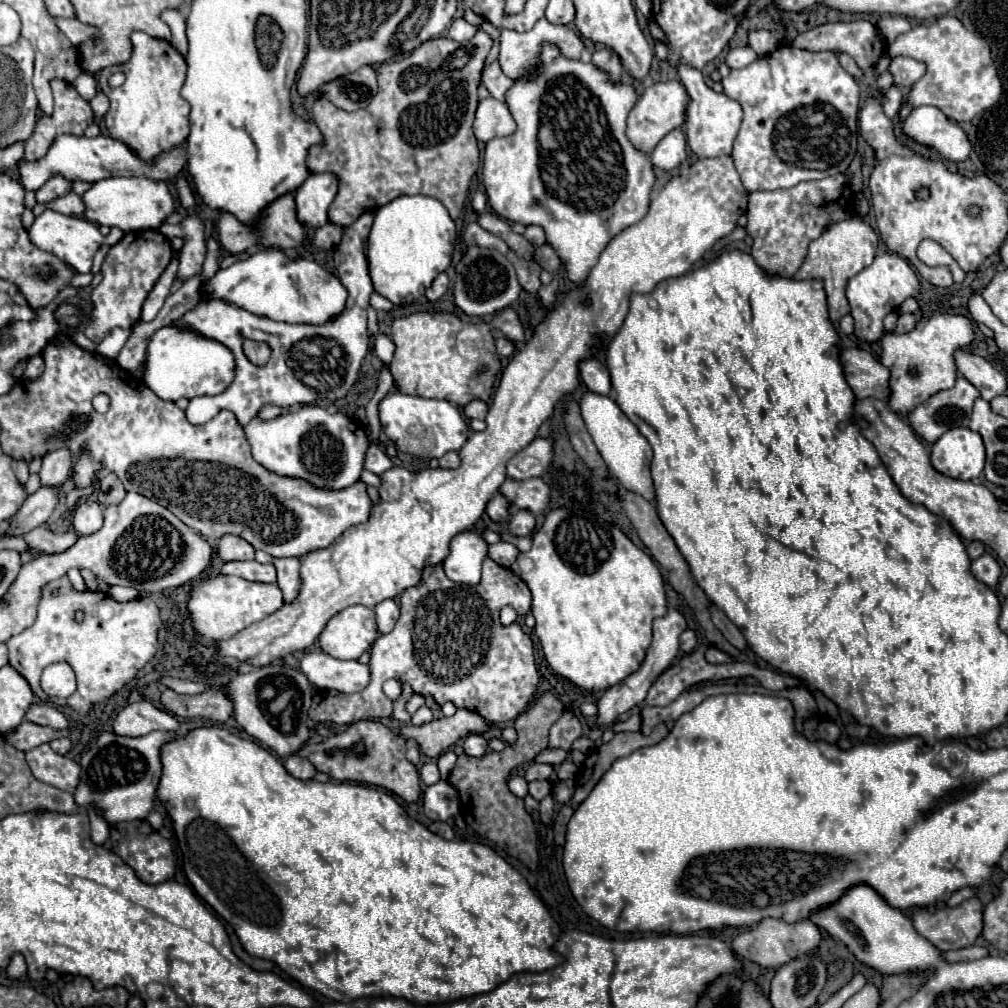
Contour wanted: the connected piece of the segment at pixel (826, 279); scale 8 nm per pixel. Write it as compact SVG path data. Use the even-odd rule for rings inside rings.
M853 216L849 220L835 222L827 232L823 232L817 240L813 240L809 244L807 256L793 278L795 280L811 278L811 280L823 282L823 288L827 294L827 304L829 304L829 318L833 324L837 324L841 316L849 314L849 304L845 298L847 280L853 278L855 274L859 274L863 268L867 268L873 262L877 244L879 244L879 238L877 238L875 230L867 222L863 222L861 216Z

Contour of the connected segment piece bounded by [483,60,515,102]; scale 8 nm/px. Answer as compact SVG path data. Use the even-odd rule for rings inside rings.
M495 60L495 62L491 62L489 66L485 66L485 70L483 70L483 84L485 84L485 88L491 92L493 98L505 102L505 92L507 92L515 82L501 72L499 62Z

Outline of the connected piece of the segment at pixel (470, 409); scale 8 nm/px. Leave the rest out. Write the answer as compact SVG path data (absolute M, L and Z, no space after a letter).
M473 400L473 402L469 402L469 404L463 408L463 412L465 412L467 418L479 418L479 420L485 420L487 410L489 410L489 406L487 406L483 400Z

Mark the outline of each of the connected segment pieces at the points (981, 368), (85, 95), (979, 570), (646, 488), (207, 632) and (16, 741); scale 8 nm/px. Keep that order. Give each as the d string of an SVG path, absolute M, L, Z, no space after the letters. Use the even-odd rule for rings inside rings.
M957 348L957 352L953 354L953 360L957 364L957 372L965 376L981 392L981 398L993 400L995 396L1007 390L1005 376L985 358L975 356L963 348Z
M89 72L79 74L79 76L75 78L73 86L77 88L79 96L81 96L83 100L87 100L87 102L91 102L91 100L95 98L95 94L97 94L97 80L95 80L93 74L89 74Z
M985 552L977 560L973 560L971 572L973 572L973 576L977 580L987 584L989 588L995 588L999 584L999 578L1001 578L1001 566L999 566L999 562L989 552Z
M587 392L581 398L581 416L601 458L605 460L619 486L653 502L653 480L649 476L649 456L653 456L653 452L649 452L649 442L637 432L637 426L621 412L621 408L617 408L617 404L609 396L595 392Z
M215 576L215 578L209 578L209 580L201 582L189 596L189 612L193 616L195 630L201 636L211 638L211 640L229 640L237 632L245 630L249 624L255 624L255 622L267 618L269 614L277 612L281 606L283 606L283 596L281 596L281 590L277 588L277 584L249 582L249 580L243 580L239 576Z
M23 720L19 724L19 728L15 728L13 732L5 734L5 740L9 744L13 744L17 750L31 750L39 744L45 744L45 742L51 742L53 738L57 736L69 736L69 730L53 730L53 728L45 728L45 726L39 726L39 724L33 724L29 720Z

